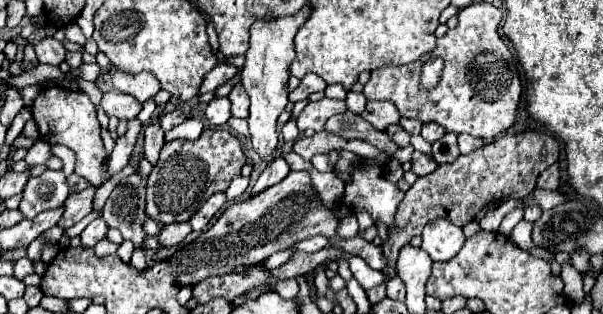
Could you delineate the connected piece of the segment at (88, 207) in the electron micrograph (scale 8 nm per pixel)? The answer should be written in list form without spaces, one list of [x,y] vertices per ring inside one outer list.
[[[86,188],[86,190],[70,194],[66,198],[66,202],[64,202],[64,214],[62,214],[62,220],[60,220],[60,226],[64,230],[70,228],[70,226],[74,226],[76,222],[80,222],[86,214],[90,214],[94,210],[94,206],[92,206],[94,194],[96,194],[94,188]]]

